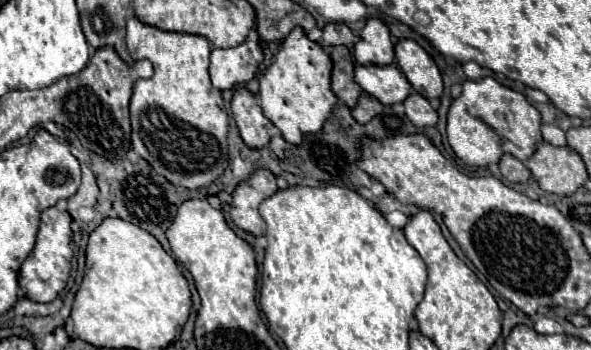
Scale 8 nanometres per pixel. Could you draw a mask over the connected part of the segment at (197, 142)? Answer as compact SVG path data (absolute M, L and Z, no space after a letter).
M128 17L126 23L126 45L132 59L148 59L154 65L154 75L148 79L136 79L130 99L130 121L132 121L132 149L144 157L160 175L166 175L170 183L188 189L208 187L228 167L228 115L222 107L220 91L210 83L208 77L208 55L210 43L200 35L162 31L158 27L142 23L138 17Z

